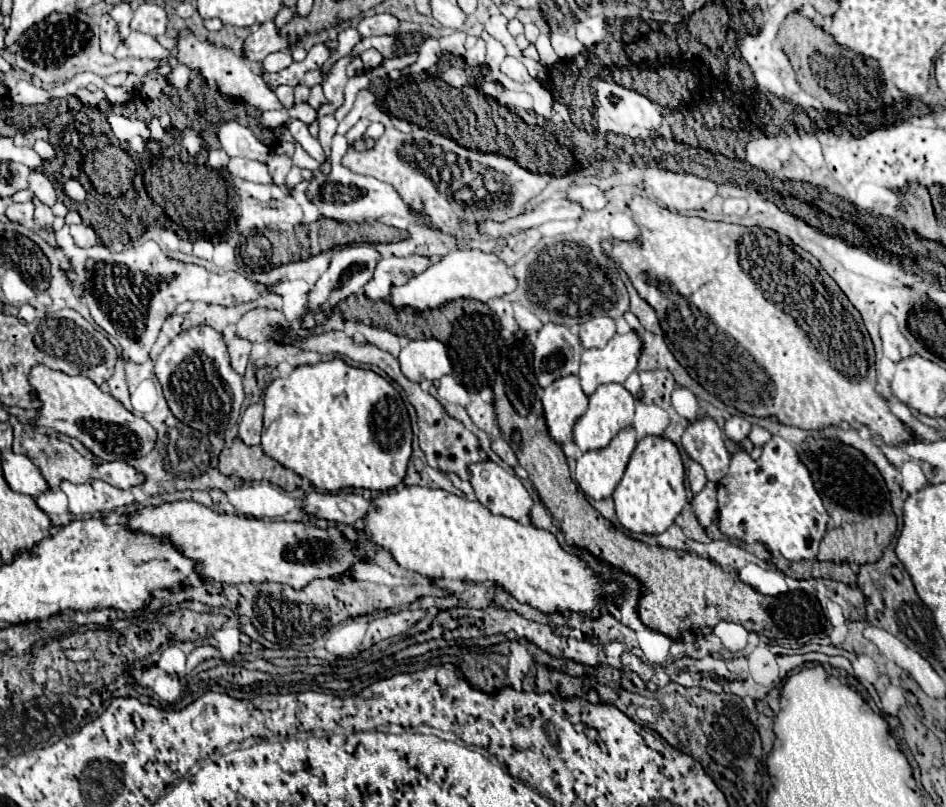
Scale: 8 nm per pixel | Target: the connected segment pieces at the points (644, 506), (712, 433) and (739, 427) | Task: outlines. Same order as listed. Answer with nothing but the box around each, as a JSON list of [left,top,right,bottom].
[[613,436,687,534],[681,416,729,482],[725,416,751,442]]

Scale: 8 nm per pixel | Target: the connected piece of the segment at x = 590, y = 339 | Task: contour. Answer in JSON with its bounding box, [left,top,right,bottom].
[579,316,615,348]

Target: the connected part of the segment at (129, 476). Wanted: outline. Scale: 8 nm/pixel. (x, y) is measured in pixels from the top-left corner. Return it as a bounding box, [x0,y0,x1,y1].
[95,460,143,488]

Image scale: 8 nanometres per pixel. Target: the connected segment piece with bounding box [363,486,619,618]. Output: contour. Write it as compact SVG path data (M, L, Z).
M399 486L399 488L393 488L391 492L381 492L377 498L371 500L371 510L367 512L367 516L363 518L363 532L365 536L375 544L375 546L383 546L387 552L391 552L391 556L395 558L395 562L401 566L401 568L407 568L407 570L413 570L413 572L419 572L427 578L455 578L455 580L469 580L469 582L497 582L501 588L505 588L509 594L513 594L519 602L525 602L525 604L531 604L533 608L549 614L549 612L587 612L591 616L599 616L601 610L607 608L607 600L611 600L619 586L617 584L605 584L601 578L595 576L595 572L591 572L587 568L587 564L583 560L579 560L577 556L573 554L567 554L559 542L555 540L555 536L551 532L545 532L545 530L539 530L531 524L519 524L517 520L511 520L507 516L495 516L491 514L491 510L487 506L483 506L481 502L477 500L467 500L467 498L461 498L461 496L455 496L455 494L449 494L445 490L433 490L433 488L427 488L427 486Z

